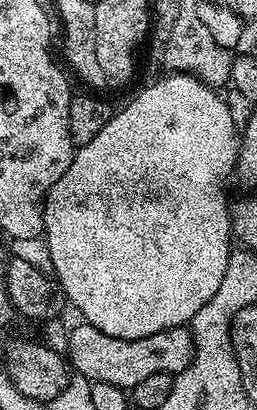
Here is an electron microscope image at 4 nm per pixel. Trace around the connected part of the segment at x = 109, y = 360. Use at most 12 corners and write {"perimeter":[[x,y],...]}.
{"perimeter":[[84,323],[67,361],[90,383],[182,373],[193,358],[184,325],[115,339]]}

